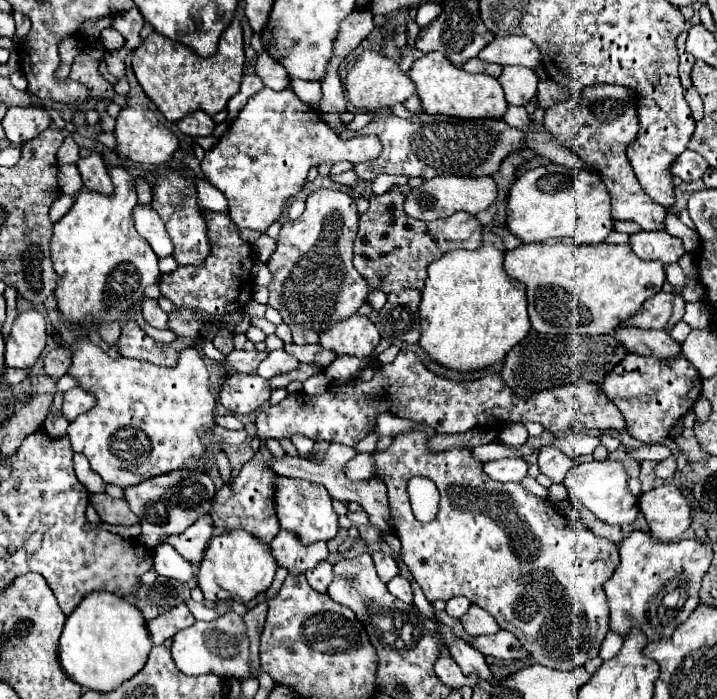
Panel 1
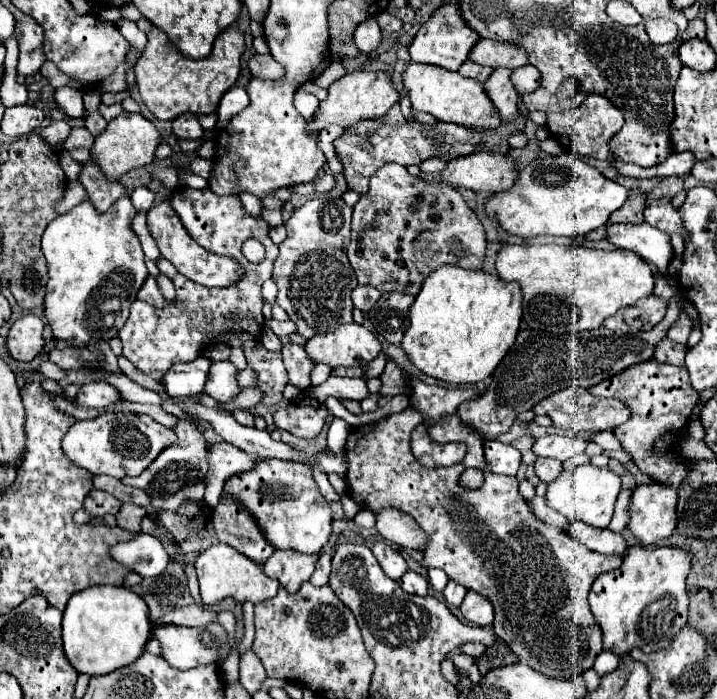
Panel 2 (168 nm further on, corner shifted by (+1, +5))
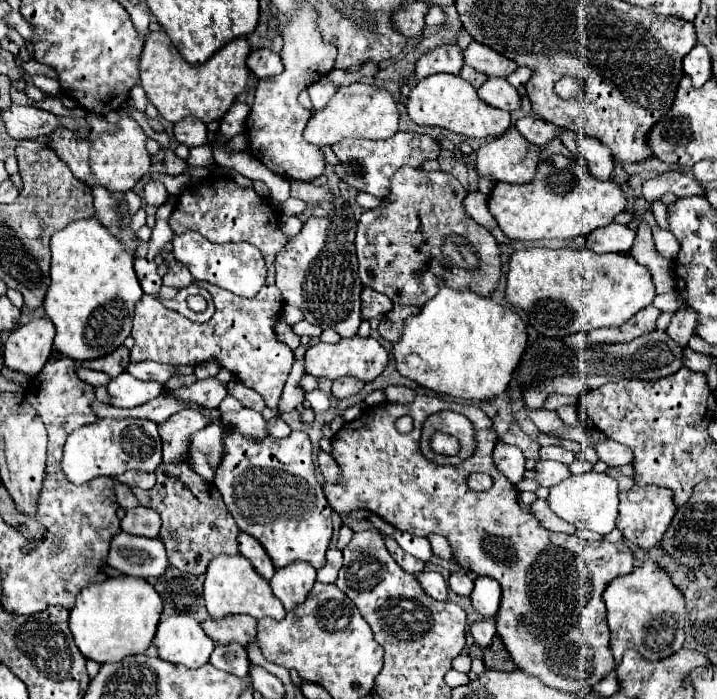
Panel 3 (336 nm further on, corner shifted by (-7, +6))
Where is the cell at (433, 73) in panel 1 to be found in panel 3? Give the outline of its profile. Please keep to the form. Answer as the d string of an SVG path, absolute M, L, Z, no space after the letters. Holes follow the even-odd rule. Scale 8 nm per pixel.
M431 74L423 78L409 94L407 112L413 122L423 126L439 126L447 128L457 134L465 134L469 138L487 138L487 136L501 136L509 124L511 116L505 110L493 108L483 102L477 90L463 78L455 74Z

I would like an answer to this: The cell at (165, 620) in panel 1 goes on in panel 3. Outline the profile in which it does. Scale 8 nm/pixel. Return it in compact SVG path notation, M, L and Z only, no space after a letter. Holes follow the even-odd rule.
M229 614L227 618L207 618L201 622L203 630L217 642L217 644L227 644L227 642L239 642L247 646L251 640L255 640L255 624L257 620L251 616L243 614Z

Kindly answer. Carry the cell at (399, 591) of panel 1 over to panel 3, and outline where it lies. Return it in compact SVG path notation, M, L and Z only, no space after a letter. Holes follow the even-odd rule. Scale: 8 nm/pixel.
M423 570L421 574L417 574L417 582L421 584L423 592L429 594L431 598L447 600L447 582L443 580L443 576L439 572Z

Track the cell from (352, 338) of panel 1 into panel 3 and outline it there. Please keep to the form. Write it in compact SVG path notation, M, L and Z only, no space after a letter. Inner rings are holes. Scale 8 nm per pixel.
M359 334L351 338L341 338L337 344L325 344L317 342L315 346L309 346L305 352L305 366L307 374L319 376L319 378L341 378L341 376L355 376L363 382L375 380L383 368L389 362L389 352L371 336L363 338Z

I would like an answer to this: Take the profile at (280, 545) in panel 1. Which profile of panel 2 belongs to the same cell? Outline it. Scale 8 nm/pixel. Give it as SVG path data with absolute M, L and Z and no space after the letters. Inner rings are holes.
M275 551L263 565L263 573L277 579L289 593L297 591L313 573L317 555L305 555L299 551Z

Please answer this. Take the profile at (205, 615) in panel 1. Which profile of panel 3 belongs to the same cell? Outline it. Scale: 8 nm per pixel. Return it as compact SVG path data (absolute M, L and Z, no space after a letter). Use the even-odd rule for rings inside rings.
M231 642L225 646L215 646L209 662L219 670L227 670L227 672L235 674L237 678L245 678L249 674L247 652L237 642Z

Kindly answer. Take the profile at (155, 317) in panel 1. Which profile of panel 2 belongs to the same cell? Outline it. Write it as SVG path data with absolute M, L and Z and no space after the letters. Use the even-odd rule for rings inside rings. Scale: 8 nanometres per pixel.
M149 275L149 279L145 279L143 287L139 289L137 299L147 301L149 305L155 305L155 307L165 307L165 305L173 303L173 301L165 301L165 297L161 295L161 291L159 291L159 287L157 287L155 277L151 277L151 275Z

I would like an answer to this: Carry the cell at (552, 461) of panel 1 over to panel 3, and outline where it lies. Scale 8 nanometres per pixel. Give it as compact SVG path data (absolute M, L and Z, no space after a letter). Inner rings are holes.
M539 460L535 466L535 478L541 486L555 486L561 480L565 480L569 476L569 468L563 466L561 462L553 462L553 460Z

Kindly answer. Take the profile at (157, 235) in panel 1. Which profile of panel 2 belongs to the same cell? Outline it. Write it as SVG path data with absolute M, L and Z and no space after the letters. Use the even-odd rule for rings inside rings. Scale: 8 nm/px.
M137 187L133 193L131 193L131 201L133 201L133 207L137 211L143 211L147 213L155 201L155 193L149 191L147 187Z

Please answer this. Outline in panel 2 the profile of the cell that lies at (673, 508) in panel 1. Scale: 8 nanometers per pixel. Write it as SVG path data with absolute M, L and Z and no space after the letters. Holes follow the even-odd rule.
M651 483L633 489L629 503L629 531L641 545L653 545L675 531L677 491L673 487Z

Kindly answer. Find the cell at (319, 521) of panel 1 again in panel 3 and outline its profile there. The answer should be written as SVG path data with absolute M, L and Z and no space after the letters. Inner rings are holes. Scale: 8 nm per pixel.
M291 432L287 438L271 438L271 442L247 442L237 434L227 434L227 458L219 464L215 472L217 490L223 494L223 500L235 518L237 526L255 536L267 554L271 556L275 568L287 566L295 560L305 560L315 568L321 568L325 562L325 552L331 542L333 524L331 524L331 506L323 494L321 484L315 478L313 448L305 432Z

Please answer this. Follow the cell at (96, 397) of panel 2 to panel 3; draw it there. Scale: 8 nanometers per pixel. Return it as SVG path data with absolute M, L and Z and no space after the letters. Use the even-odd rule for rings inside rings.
M129 372L111 378L107 384L107 392L111 398L111 406L115 408L133 408L141 406L163 392L163 384L159 382L143 382L133 378Z

